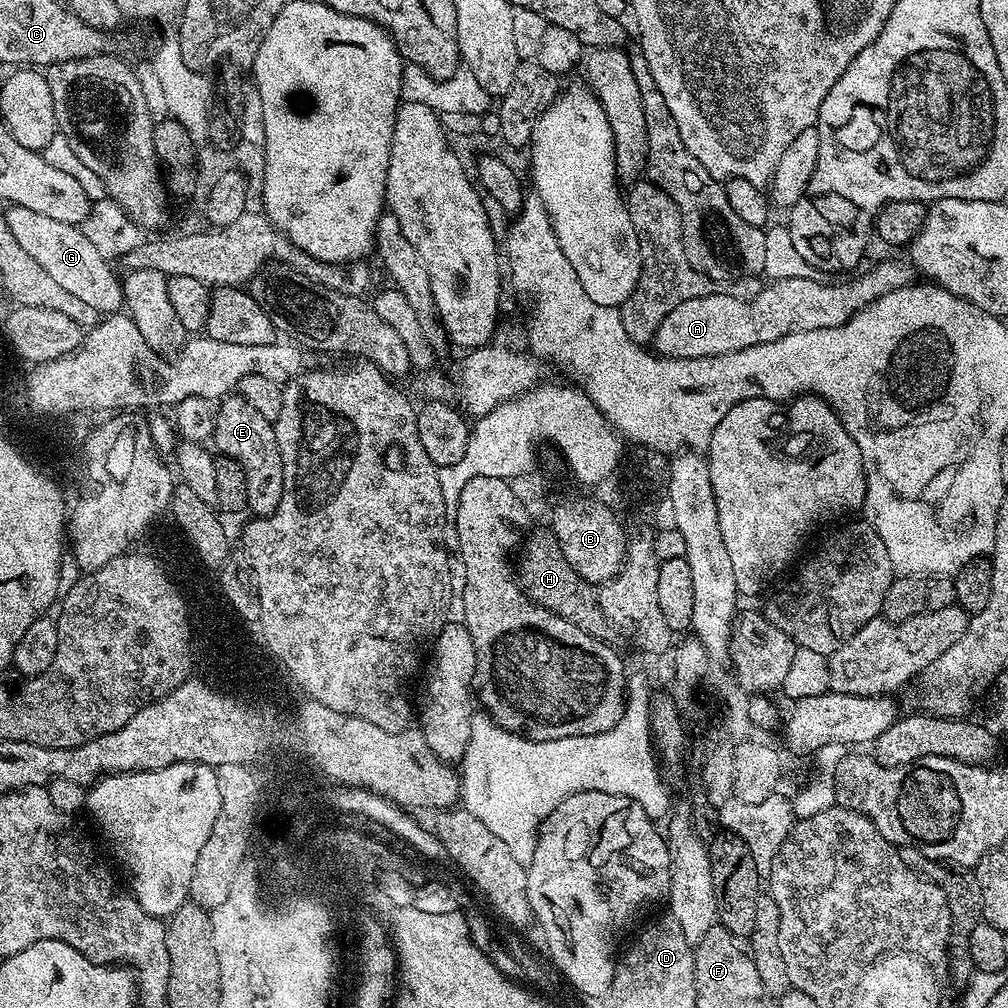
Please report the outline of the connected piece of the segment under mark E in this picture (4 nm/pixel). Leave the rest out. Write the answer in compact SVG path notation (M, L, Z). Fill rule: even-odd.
M229 394L219 401L216 413L215 451L220 456L229 456L242 466L246 474L246 490L248 491L248 508L257 517L263 518L275 512L286 487L286 469L284 457L276 441L276 430L273 421L262 418L250 402L246 402L238 394Z

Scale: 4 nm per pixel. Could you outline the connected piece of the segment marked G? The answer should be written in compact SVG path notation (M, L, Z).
M9 207L3 213L14 238L18 238L18 246L54 278L74 298L86 302L86 306L94 306L102 314L116 314L125 307L124 286L121 277L116 277L116 272L111 263L98 254L97 248L86 238L83 227L58 222L54 218L46 218L46 214L34 214L34 210Z

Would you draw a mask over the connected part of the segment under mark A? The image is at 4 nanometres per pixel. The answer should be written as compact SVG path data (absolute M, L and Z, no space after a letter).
M907 259L884 260L881 264L874 265L869 272L862 273L857 280L850 281L849 284L823 284L822 281L811 280L808 276L788 276L785 280L774 281L773 284L765 283L760 293L751 298L733 296L727 291L718 290L702 298L681 300L668 311L666 318L662 318L654 337L655 351L661 356L670 358L701 360L704 356L721 356L750 346L781 340L786 334L830 330L834 326L845 324L851 316L855 316L867 304L872 304L878 298L894 290L907 287L908 284L913 283L913 280L914 269Z

